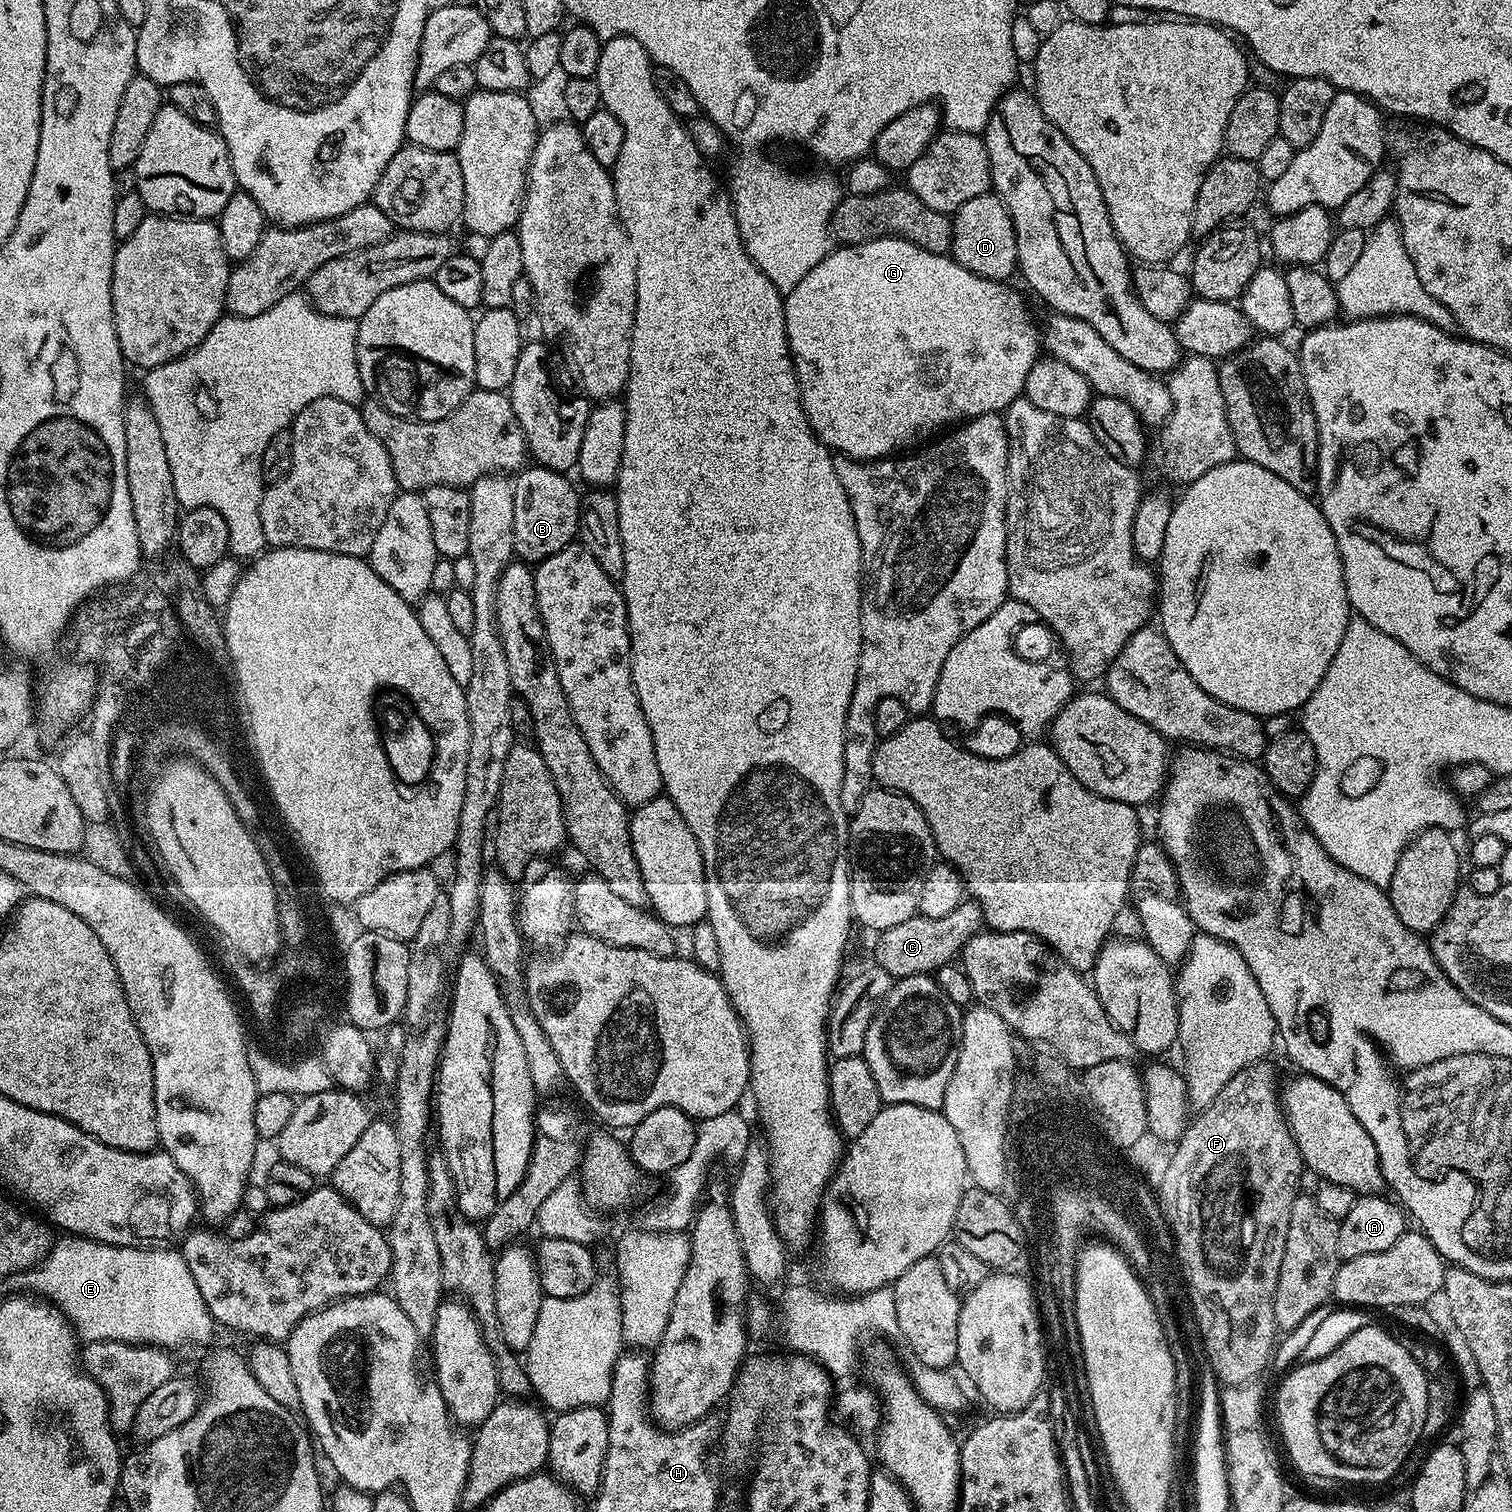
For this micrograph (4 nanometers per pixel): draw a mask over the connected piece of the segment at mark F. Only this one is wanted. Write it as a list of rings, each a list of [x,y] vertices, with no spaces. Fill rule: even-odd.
[[[1268,1063],[1251,1064],[1243,1068],[1238,1074],[1234,1074],[1234,1078],[1230,1078],[1230,1082],[1226,1082],[1226,1086],[1222,1086],[1218,1098],[1214,1098],[1214,1102],[1206,1105],[1201,1111],[1204,1113],[1196,1121],[1193,1119],[1185,1127],[1183,1136],[1173,1147],[1177,1148],[1173,1150],[1172,1157],[1169,1158],[1168,1165],[1164,1168],[1164,1177],[1160,1180],[1160,1190],[1158,1188],[1159,1211],[1168,1219],[1168,1228],[1172,1231],[1173,1238],[1176,1239],[1174,1259],[1185,1264],[1188,1278],[1192,1280],[1196,1308],[1199,1308],[1199,1317],[1194,1321],[1194,1324],[1198,1329],[1199,1338],[1201,1336],[1204,1339],[1205,1346],[1208,1347],[1207,1361],[1210,1364],[1218,1364],[1218,1360],[1222,1360],[1222,1356],[1218,1354],[1222,1348],[1226,1348],[1226,1350],[1232,1348],[1232,1350],[1238,1350],[1238,1352],[1242,1348],[1242,1352],[1244,1352],[1244,1370],[1246,1372],[1238,1372],[1240,1376],[1221,1378],[1219,1383],[1224,1386],[1251,1385],[1256,1380],[1256,1376],[1263,1374],[1264,1367],[1266,1369],[1269,1367],[1274,1355],[1274,1349],[1278,1343],[1278,1329],[1274,1318],[1274,1294],[1278,1286],[1278,1274],[1282,1270],[1282,1258],[1286,1250],[1286,1236],[1290,1230],[1290,1214],[1296,1197],[1301,1191],[1300,1175],[1305,1175],[1306,1172],[1304,1160],[1300,1157],[1296,1140],[1292,1136],[1291,1128],[1288,1127],[1288,1117],[1284,1114],[1282,1092],[1278,1084],[1276,1088],[1276,1068]]]

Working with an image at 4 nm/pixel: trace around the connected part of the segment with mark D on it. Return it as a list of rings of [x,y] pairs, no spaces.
[[[995,194],[970,198],[952,216],[952,250],[953,260],[966,270],[978,274],[987,280],[1007,281],[1011,272],[1017,271],[1018,238],[1010,210],[1000,197]]]

